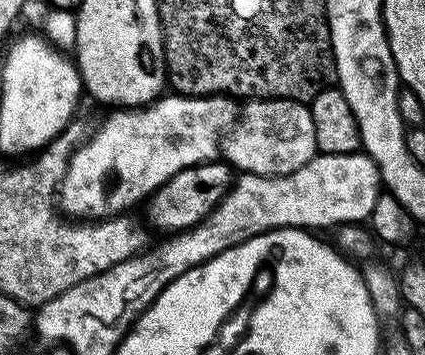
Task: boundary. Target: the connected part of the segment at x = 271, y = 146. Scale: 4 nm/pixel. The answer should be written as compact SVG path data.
M252 100L241 108L241 122L221 144L221 156L232 169L262 176L284 176L317 155L313 114L302 100Z

